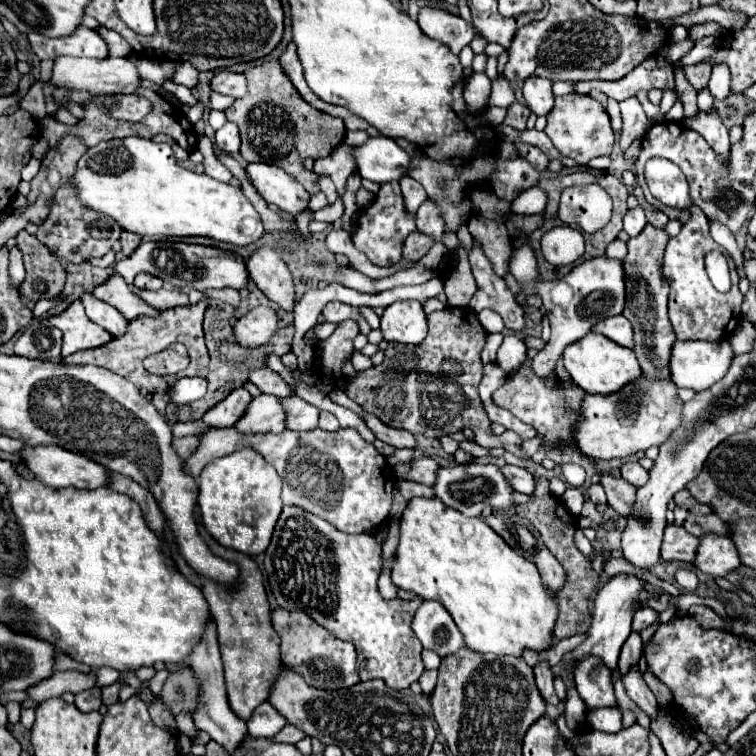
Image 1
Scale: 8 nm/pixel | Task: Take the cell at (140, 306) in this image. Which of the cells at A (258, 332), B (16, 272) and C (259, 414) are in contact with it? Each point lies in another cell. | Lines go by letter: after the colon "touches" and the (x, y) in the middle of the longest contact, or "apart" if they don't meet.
A: apart
B: apart
C: apart

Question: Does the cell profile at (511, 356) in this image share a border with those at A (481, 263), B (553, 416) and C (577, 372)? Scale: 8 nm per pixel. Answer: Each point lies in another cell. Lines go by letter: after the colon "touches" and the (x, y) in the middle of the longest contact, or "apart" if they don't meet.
A: touches (514, 333)
B: touches (519, 368)
C: apart

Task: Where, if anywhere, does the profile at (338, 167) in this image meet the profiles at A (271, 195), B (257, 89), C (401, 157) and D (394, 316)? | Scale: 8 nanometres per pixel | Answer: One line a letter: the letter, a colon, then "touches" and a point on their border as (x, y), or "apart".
A: apart
B: touches (331, 152)
C: touches (353, 159)
D: apart

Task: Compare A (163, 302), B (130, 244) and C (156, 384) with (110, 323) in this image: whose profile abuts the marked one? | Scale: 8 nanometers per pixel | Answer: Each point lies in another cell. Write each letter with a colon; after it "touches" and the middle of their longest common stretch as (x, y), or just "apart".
A: apart
B: apart
C: touches (123, 334)

